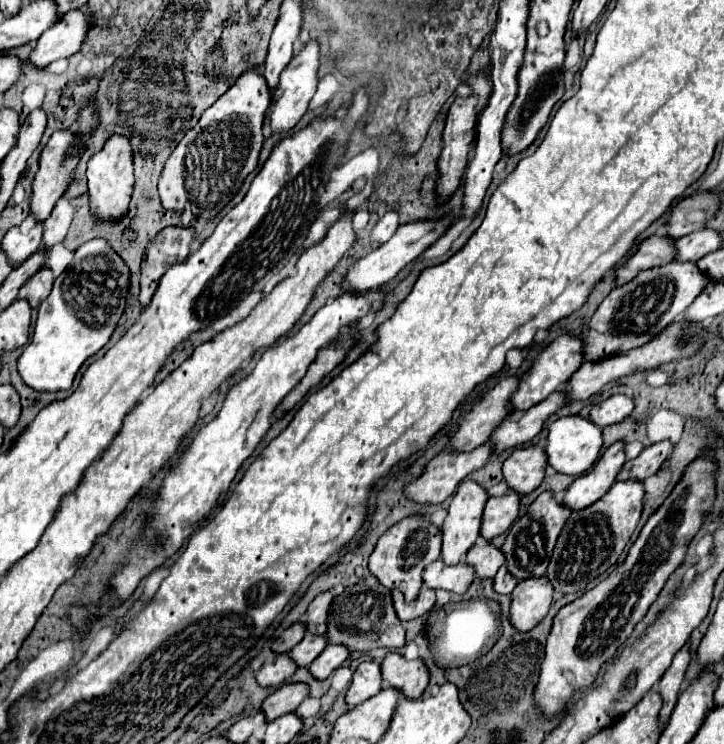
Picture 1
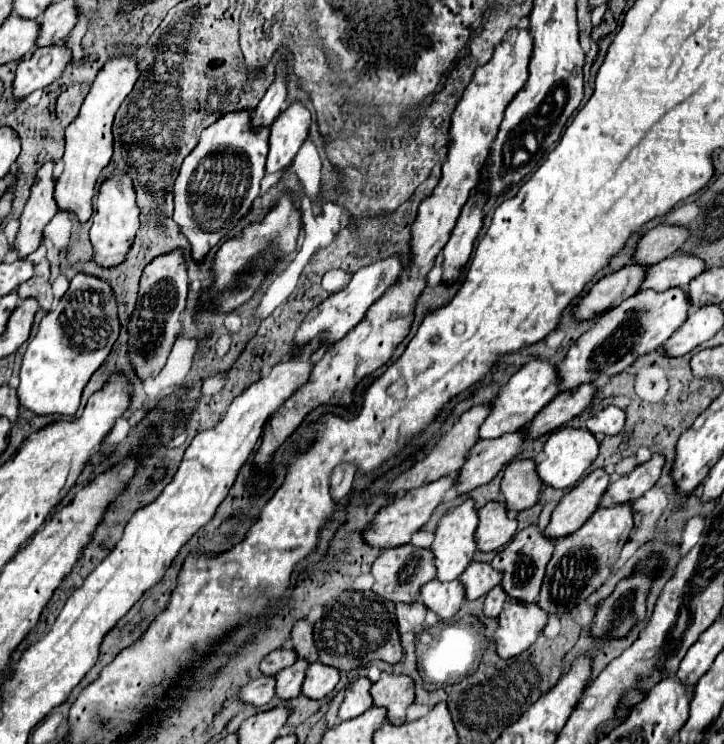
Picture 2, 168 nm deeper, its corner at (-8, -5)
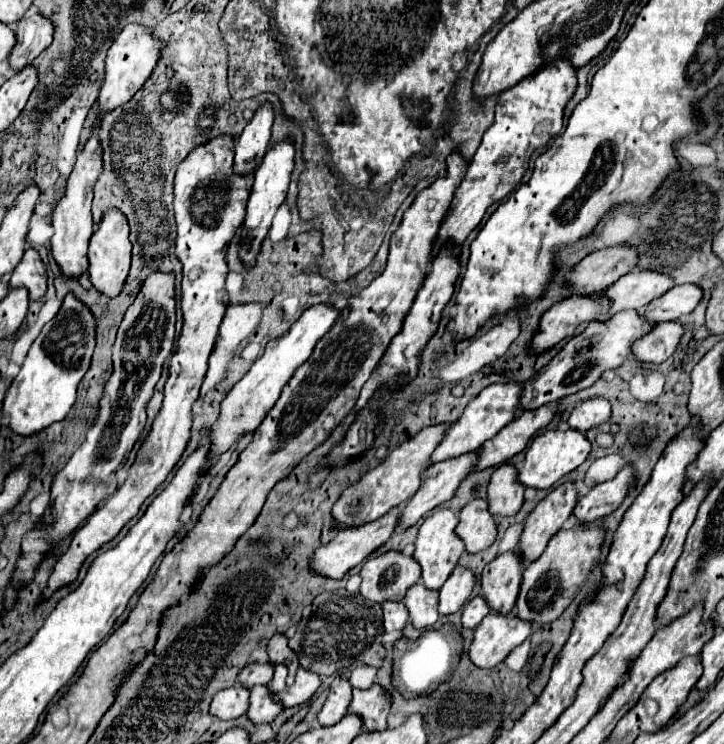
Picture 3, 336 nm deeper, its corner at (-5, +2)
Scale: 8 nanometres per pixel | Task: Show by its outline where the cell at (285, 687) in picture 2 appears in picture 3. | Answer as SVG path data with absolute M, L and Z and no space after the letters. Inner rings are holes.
M257 685L251 689L251 705L249 705L247 715L253 723L273 721L283 709L285 709L285 705L281 705L279 701L273 701L273 697L269 697L269 685Z

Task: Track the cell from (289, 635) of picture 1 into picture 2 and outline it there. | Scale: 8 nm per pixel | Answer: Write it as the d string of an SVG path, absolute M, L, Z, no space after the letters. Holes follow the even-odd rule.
M274 650L270 652L262 662L260 662L260 672L264 676L274 676L280 670L292 666L296 662L296 654L292 654L292 650Z

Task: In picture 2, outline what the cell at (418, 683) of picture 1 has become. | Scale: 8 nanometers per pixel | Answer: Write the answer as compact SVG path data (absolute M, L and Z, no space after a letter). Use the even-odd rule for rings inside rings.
M382 672L380 680L376 684L372 684L372 704L386 708L386 720L394 726L404 724L404 716L406 716L406 708L414 702L414 680L410 676L392 676Z

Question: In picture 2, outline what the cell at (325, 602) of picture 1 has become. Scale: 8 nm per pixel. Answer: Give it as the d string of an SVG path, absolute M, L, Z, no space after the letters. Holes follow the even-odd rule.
M298 620L290 632L292 638L292 650L298 658L304 658L306 662L316 662L316 646L312 644L312 624L306 620Z

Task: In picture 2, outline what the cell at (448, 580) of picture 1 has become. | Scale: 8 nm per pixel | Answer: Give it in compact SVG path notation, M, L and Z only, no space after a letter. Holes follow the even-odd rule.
M430 580L420 590L420 602L428 610L436 612L440 620L450 620L464 602L464 588L460 588L460 580L452 582Z

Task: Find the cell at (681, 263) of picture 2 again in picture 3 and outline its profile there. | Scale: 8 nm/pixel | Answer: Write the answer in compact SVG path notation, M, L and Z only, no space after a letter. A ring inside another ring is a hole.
M639 269L637 273L631 271L607 287L607 295L613 301L613 307L609 309L609 313L599 315L597 319L605 321L607 317L623 309L641 309L649 305L649 301L661 297L671 287L675 287L673 275L651 269Z

